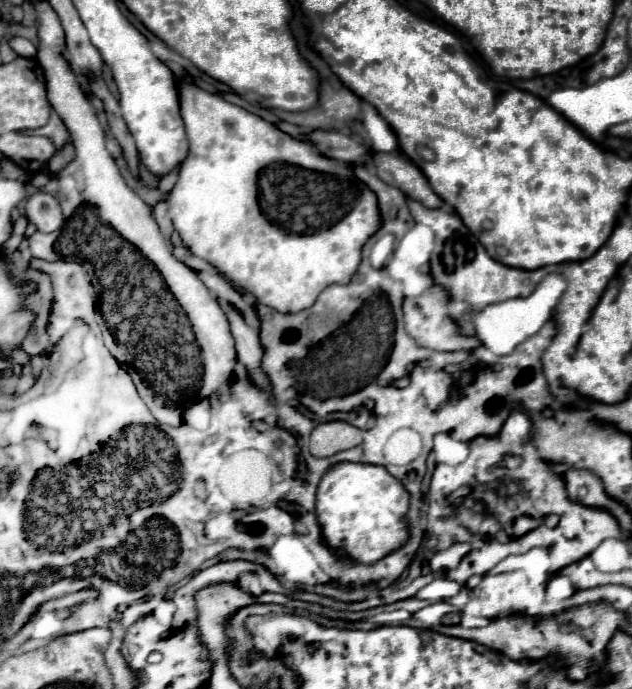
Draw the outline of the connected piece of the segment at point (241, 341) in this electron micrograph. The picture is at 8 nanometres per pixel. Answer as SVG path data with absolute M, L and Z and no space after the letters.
M233 305L227 307L227 321L229 321L231 333L233 333L233 339L235 339L235 349L237 349L239 361L245 365L249 377L255 379L261 389L267 391L269 383L267 383L267 377L261 373L261 367L259 367L263 349L259 345L257 331L245 323L241 311Z

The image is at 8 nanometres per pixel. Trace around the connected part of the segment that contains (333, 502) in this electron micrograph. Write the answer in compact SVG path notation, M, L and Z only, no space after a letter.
M341 463L341 465L331 467L325 473L317 489L317 519L323 527L325 541L333 549L337 549L341 555L357 563L375 563L407 541L409 537L407 521L405 521L407 507L409 507L409 493L383 467L373 467L373 465L363 465L363 463Z

